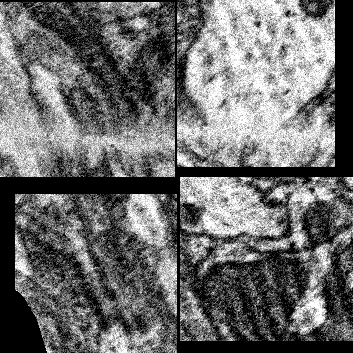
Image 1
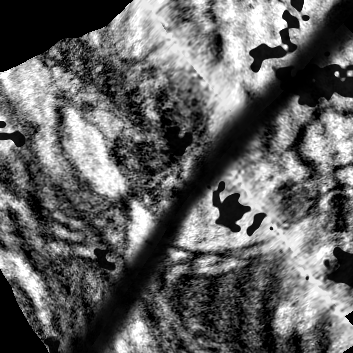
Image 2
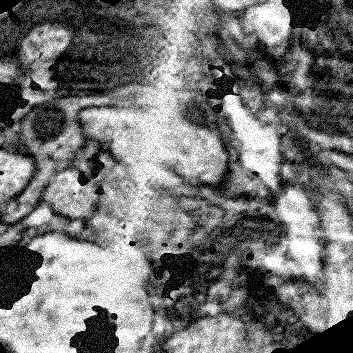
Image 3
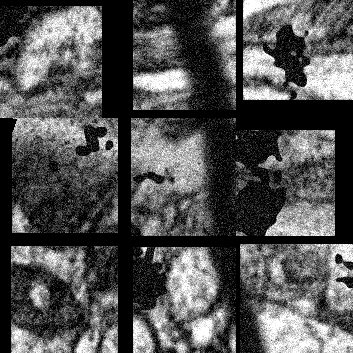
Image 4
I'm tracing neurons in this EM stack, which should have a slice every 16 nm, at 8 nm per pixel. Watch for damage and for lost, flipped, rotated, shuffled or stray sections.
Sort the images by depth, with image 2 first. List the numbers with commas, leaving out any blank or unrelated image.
2, 3, 4, 1

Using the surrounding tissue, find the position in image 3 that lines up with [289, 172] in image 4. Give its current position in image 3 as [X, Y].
[281, 305]

